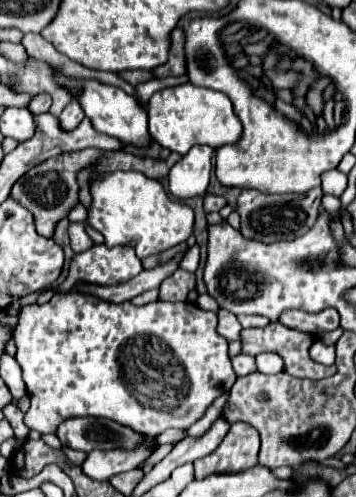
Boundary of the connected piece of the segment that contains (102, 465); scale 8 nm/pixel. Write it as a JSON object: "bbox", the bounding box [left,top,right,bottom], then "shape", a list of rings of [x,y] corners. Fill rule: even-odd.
{"bbox":[80,446,150,480],"shape":[[[146,446],[136,450],[92,450],[80,468],[92,480],[110,480],[120,472],[134,470],[148,456],[150,450]]]}

